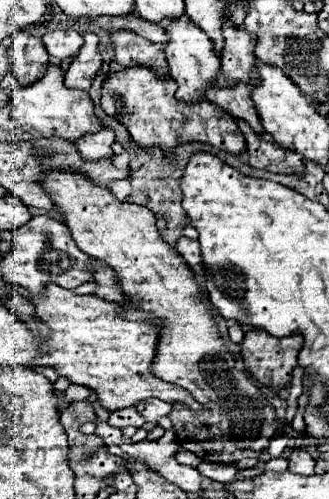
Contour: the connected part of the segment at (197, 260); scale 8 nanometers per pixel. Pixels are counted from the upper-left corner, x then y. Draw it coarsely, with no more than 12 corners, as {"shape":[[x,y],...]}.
{"shape":[[180,237],[178,253],[196,275],[204,275],[200,243]]}

